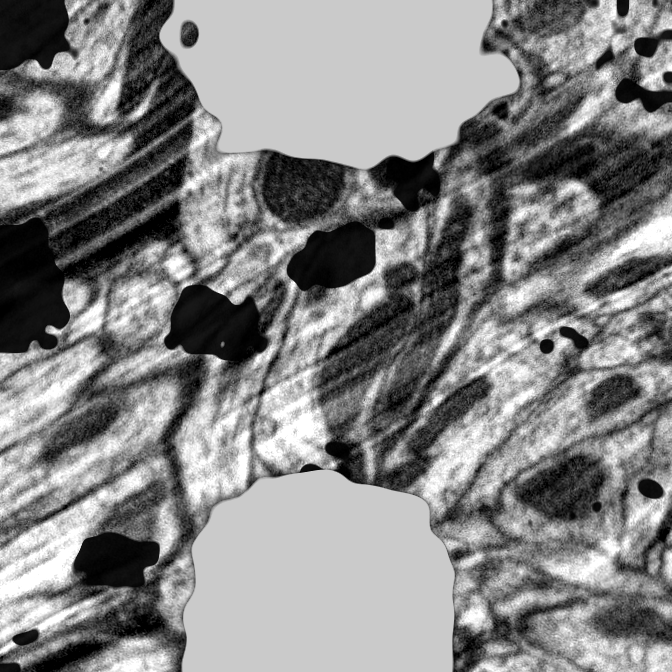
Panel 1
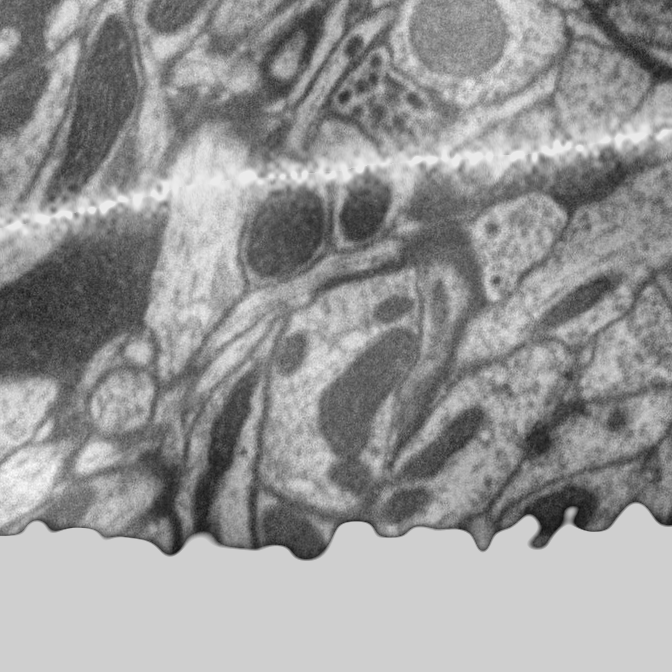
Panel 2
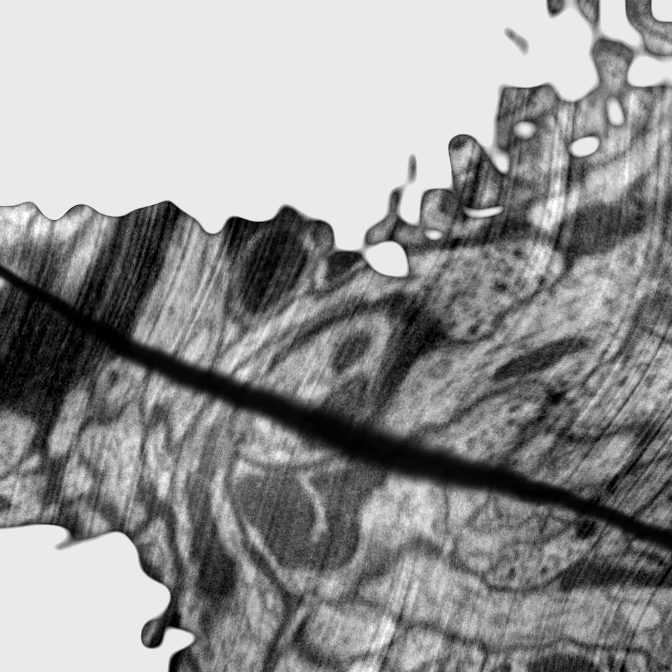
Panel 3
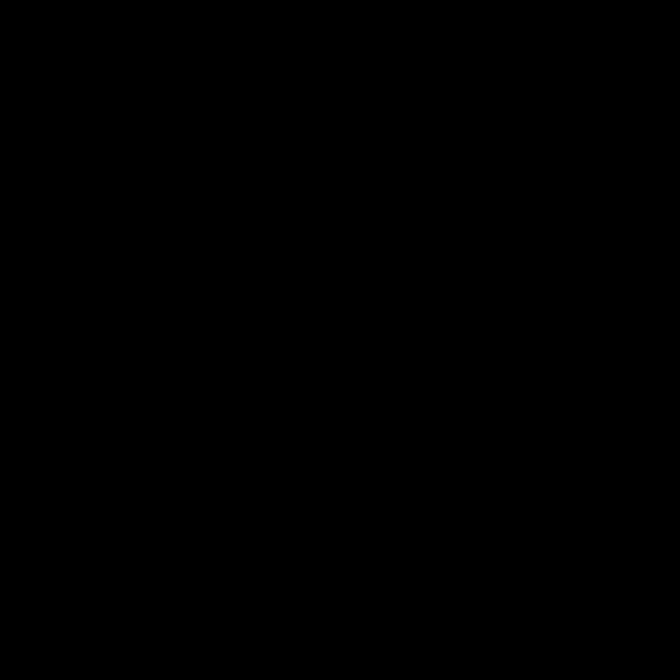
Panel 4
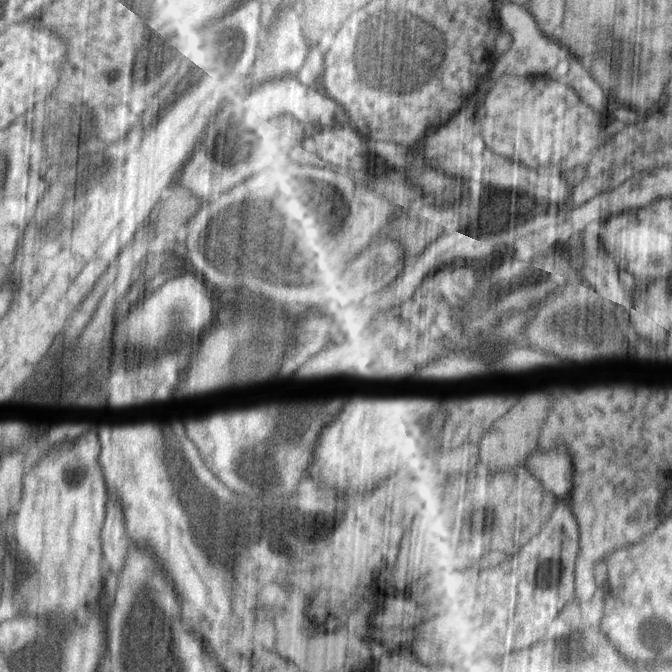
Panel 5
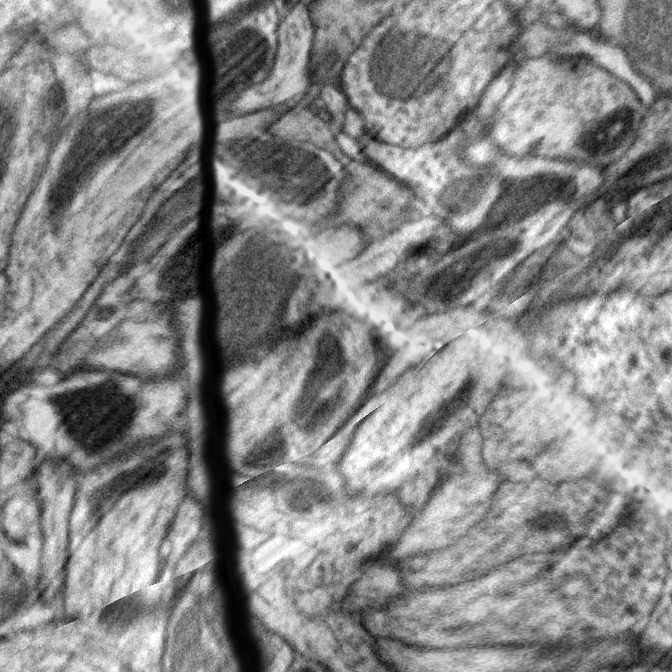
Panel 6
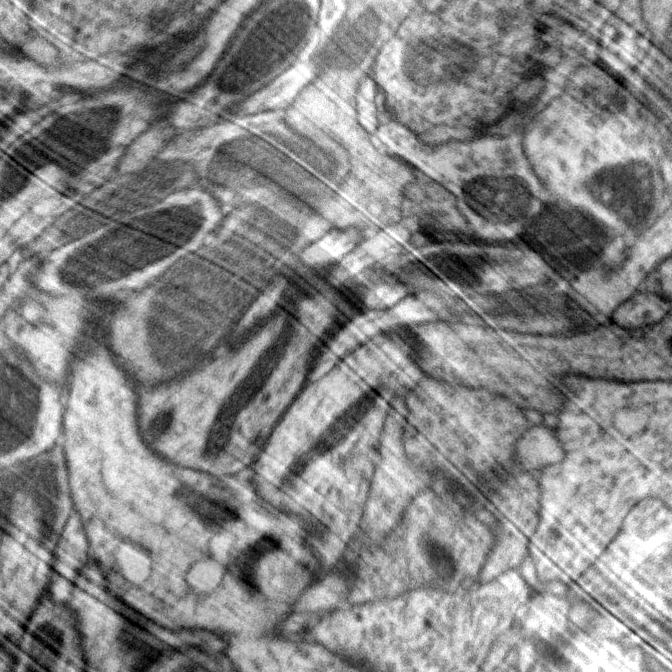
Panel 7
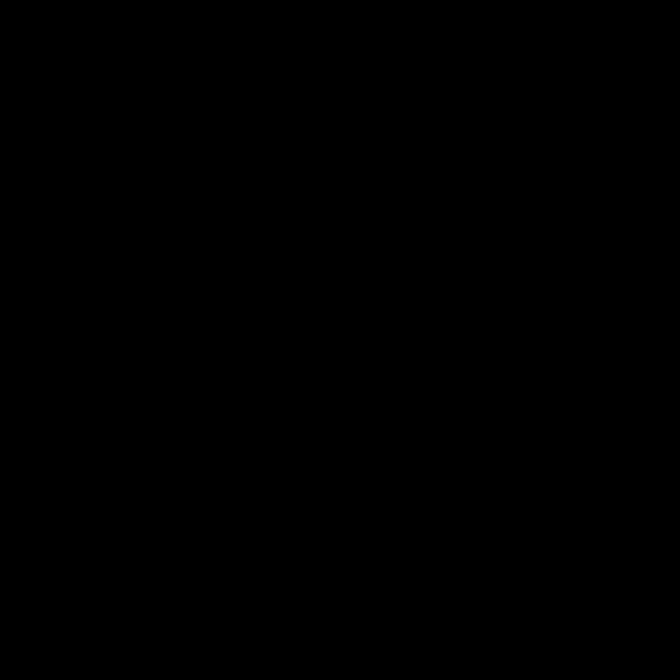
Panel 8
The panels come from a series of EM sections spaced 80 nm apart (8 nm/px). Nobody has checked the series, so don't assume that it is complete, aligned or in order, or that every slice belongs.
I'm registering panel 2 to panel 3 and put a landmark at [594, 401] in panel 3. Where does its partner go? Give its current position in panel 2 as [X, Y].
[599, 372]

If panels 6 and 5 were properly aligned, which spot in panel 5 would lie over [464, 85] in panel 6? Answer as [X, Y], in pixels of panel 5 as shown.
[449, 80]

